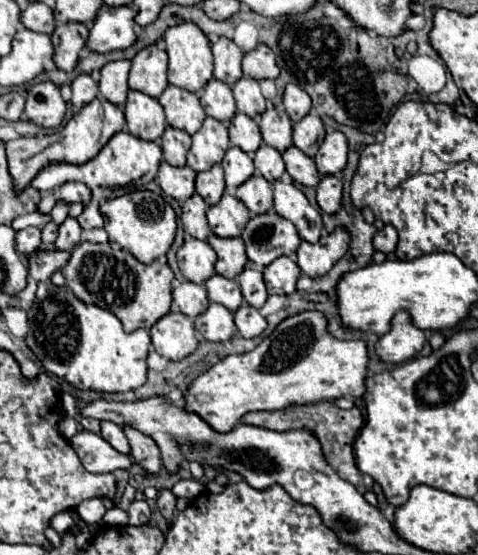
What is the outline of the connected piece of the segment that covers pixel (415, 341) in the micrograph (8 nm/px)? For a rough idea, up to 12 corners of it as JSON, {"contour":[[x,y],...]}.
{"contour":[[408,313],[376,343],[382,361],[412,359],[426,343]]}

